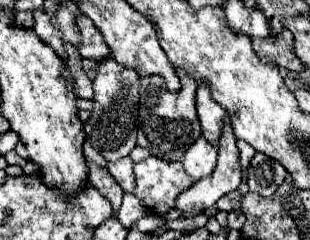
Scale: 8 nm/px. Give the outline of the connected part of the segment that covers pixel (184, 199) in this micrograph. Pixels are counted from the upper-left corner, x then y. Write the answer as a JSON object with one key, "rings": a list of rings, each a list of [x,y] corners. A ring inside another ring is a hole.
{"rings":[[[231,115],[223,119],[223,131],[219,139],[219,155],[213,173],[205,179],[199,179],[193,187],[183,191],[177,199],[177,211],[183,211],[183,217],[195,217],[205,209],[213,207],[221,197],[235,191],[241,183],[241,165],[239,149],[235,145],[235,135],[231,127]]]}

